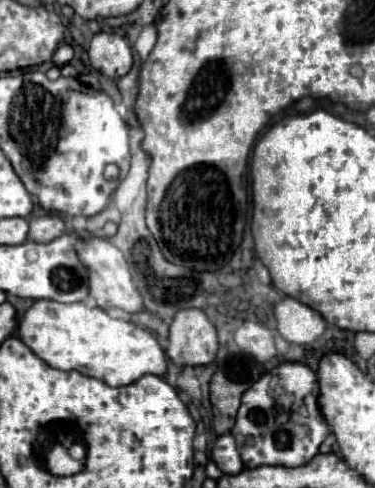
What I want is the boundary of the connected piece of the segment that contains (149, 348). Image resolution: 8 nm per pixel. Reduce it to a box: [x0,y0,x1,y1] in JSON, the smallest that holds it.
[16,300,166,386]

